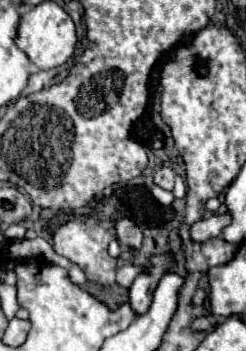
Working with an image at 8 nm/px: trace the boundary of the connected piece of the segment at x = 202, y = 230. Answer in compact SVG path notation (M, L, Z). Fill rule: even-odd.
M210 215L206 219L196 221L194 225L190 225L190 241L194 243L204 243L208 239L214 239L222 233L222 229L230 223L230 215Z

